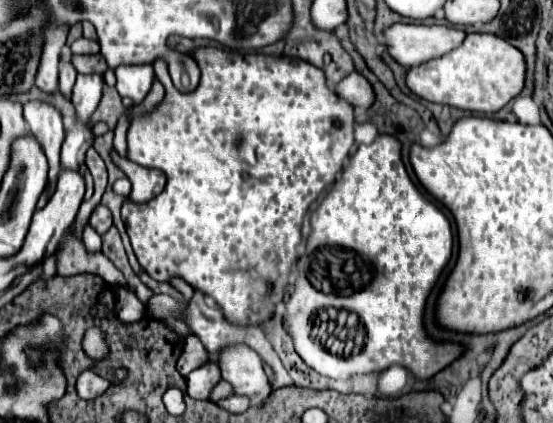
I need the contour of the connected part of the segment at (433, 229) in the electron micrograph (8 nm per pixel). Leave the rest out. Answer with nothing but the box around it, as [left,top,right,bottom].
[284,135,462,379]

